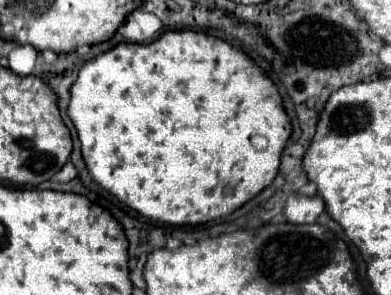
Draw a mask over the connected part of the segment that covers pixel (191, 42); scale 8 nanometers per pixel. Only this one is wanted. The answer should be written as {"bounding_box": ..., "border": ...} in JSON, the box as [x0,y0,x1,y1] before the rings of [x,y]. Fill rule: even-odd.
{"bounding_box":[68,31,292,225],"border":[[[166,31],[160,39],[156,39],[150,45],[120,43],[114,49],[84,63],[76,83],[70,89],[70,95],[72,97],[68,105],[68,115],[78,131],[82,155],[92,179],[98,185],[102,185],[106,191],[116,195],[122,203],[142,213],[144,217],[154,221],[174,223],[174,225],[198,225],[198,223],[222,219],[234,213],[236,209],[240,209],[246,201],[254,199],[278,175],[282,151],[288,145],[292,135],[292,123],[284,109],[284,101],[276,83],[244,51],[236,49],[228,41],[222,41],[220,37],[214,37],[202,31]]]}

